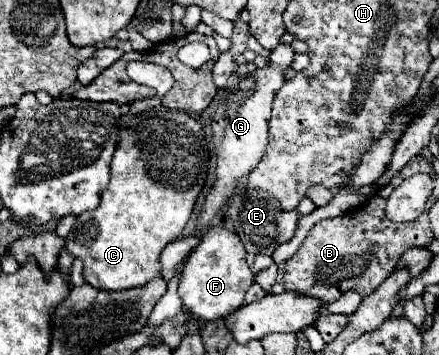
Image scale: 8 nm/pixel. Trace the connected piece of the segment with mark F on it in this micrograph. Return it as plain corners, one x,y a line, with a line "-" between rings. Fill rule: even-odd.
210,226
202,234
200,244
188,256
182,268
180,282
178,282
178,294
184,306
194,316
206,322
214,322
238,310
244,304
244,294
250,286
252,286
252,270
246,264
246,250
244,250
240,236
224,226

